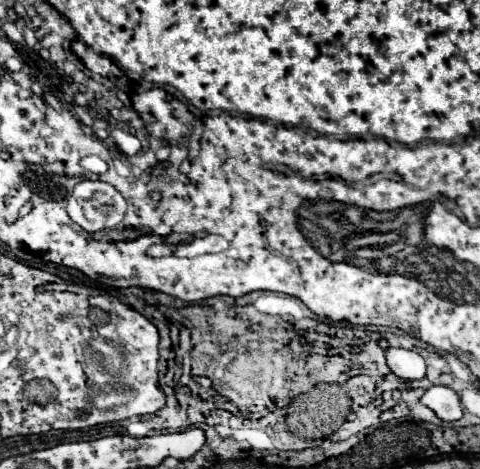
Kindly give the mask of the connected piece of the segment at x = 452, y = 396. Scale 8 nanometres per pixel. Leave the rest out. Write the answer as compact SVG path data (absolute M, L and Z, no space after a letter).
M432 386L424 392L422 396L422 404L428 406L430 410L436 412L438 418L446 420L446 422L454 422L462 418L462 408L460 408L460 400L456 396L456 392L448 386Z

